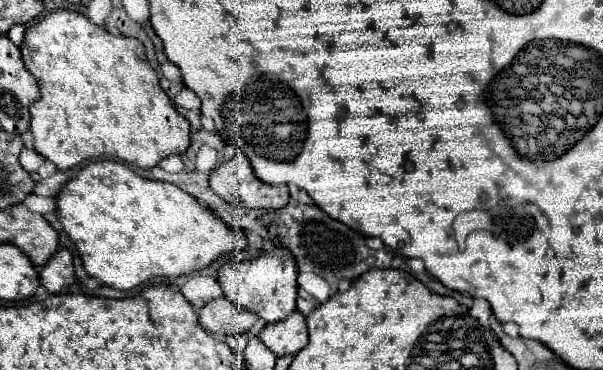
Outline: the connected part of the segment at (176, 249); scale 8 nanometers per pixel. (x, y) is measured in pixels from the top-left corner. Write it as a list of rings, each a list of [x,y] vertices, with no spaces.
[[[97,160],[97,162],[91,162],[87,164],[85,168],[81,168],[77,172],[77,176],[73,176],[63,188],[61,192],[55,196],[55,202],[57,202],[57,218],[65,230],[65,234],[71,238],[71,242],[75,244],[75,250],[83,262],[83,268],[89,276],[97,278],[99,282],[103,282],[105,286],[111,286],[111,288],[117,288],[117,290],[131,290],[155,276],[181,276],[181,274],[191,274],[195,270],[201,270],[205,266],[209,266],[217,256],[221,254],[227,254],[227,252],[235,252],[235,250],[241,250],[247,246],[247,240],[245,240],[245,234],[241,228],[231,228],[227,226],[221,218],[217,218],[209,208],[201,206],[193,196],[189,196],[187,192],[179,190],[175,184],[169,184],[169,182],[155,182],[155,180],[147,180],[147,178],[141,178],[137,176],[133,170],[129,170],[125,164],[121,162],[115,162],[115,160]]]

